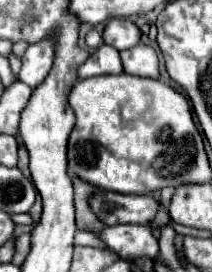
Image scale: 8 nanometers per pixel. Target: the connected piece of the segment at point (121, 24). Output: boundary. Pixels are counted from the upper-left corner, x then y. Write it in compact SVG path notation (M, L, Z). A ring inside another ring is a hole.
M115 18L107 22L107 28L103 32L105 44L117 48L117 50L127 50L131 46L137 46L141 40L141 30L123 18Z

